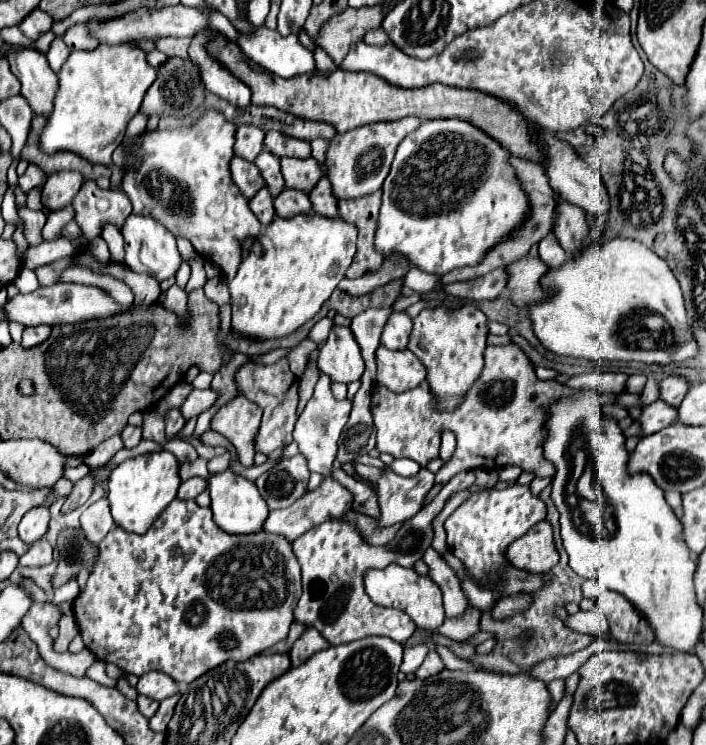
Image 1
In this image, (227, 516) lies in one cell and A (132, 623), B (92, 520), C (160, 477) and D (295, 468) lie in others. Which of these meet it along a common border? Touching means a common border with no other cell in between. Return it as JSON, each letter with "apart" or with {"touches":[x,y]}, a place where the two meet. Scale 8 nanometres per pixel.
{"A":{"touches":[225,531]},"B":"apart","C":"apart","D":{"touches":[262,496]}}

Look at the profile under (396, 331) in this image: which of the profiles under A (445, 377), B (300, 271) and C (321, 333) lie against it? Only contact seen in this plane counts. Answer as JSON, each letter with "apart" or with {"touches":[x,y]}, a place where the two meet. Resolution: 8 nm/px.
{"A":{"touches":[410,333]},"B":"apart","C":"apart"}

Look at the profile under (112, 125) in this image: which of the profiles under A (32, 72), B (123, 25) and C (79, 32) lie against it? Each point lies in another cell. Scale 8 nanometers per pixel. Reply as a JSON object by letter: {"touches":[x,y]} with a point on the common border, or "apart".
{"A":{"touches":[55,94]},"B":{"touches":[114,44]},"C":{"touches":[87,50]}}

